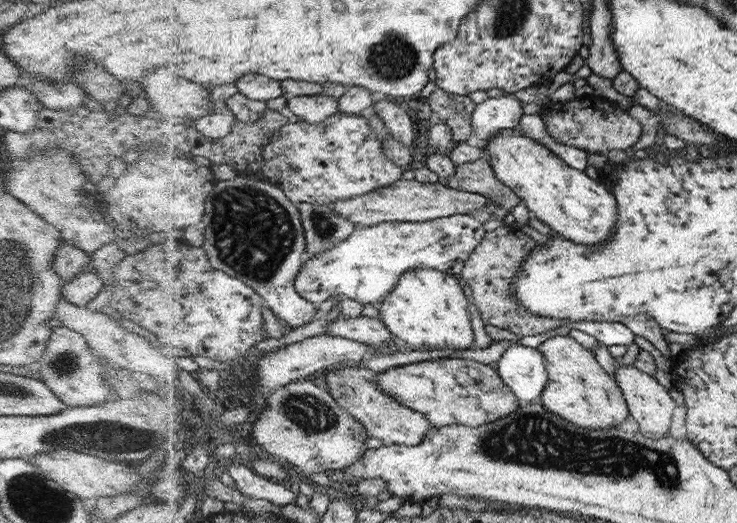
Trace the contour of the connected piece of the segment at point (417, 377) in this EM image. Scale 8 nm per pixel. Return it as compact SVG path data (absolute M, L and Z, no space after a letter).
M447 357L392 367L379 373L377 383L406 406L421 411L438 428L485 425L510 416L521 405L496 370L470 359Z

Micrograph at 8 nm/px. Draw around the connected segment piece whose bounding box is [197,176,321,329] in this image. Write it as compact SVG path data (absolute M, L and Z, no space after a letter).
M243 176L225 182L219 181L207 199L205 221L197 233L198 240L203 243L213 266L256 288L281 323L290 325L293 329L304 326L321 315L319 307L303 298L297 290L298 275L307 259L307 231L300 216L299 204L288 198L282 188L267 179L250 180Z

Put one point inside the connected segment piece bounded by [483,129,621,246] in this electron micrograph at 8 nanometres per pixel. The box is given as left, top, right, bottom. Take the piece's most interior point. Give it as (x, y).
(576, 207)

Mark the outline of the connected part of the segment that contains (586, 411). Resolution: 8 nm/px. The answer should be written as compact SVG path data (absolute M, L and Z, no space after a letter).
M556 335L546 339L537 349L544 356L548 382L541 394L542 405L552 414L565 418L584 430L610 430L628 418L628 409L620 388L598 364L589 349L573 337Z

